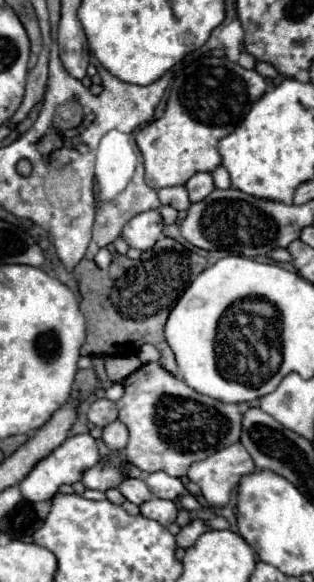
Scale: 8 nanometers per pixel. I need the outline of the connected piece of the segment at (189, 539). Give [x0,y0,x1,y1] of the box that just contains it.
[177,518,209,548]

